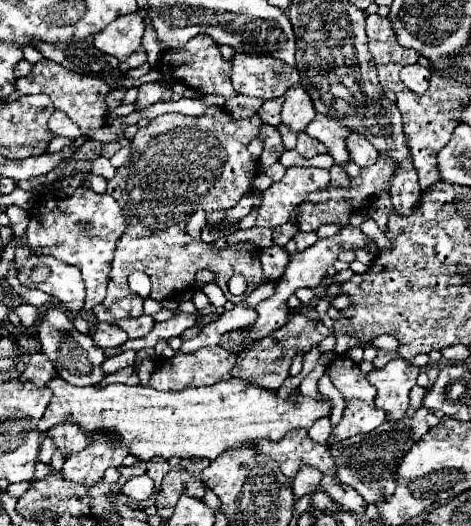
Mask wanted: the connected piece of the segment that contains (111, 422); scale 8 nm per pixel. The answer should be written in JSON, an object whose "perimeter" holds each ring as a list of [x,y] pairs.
{"perimeter":[[[53,377],[49,387],[53,397],[37,425],[41,433],[71,421],[83,427],[87,439],[93,433],[111,435],[113,441],[123,443],[139,461],[151,461],[153,457],[207,457],[215,461],[229,447],[241,447],[245,441],[259,441],[261,437],[277,441],[287,431],[309,429],[319,417],[331,413],[327,399],[299,395],[299,403],[295,405],[289,399],[279,399],[273,391],[247,385],[241,379],[219,381],[197,389],[157,391],[143,385],[75,387],[61,377]]]}

